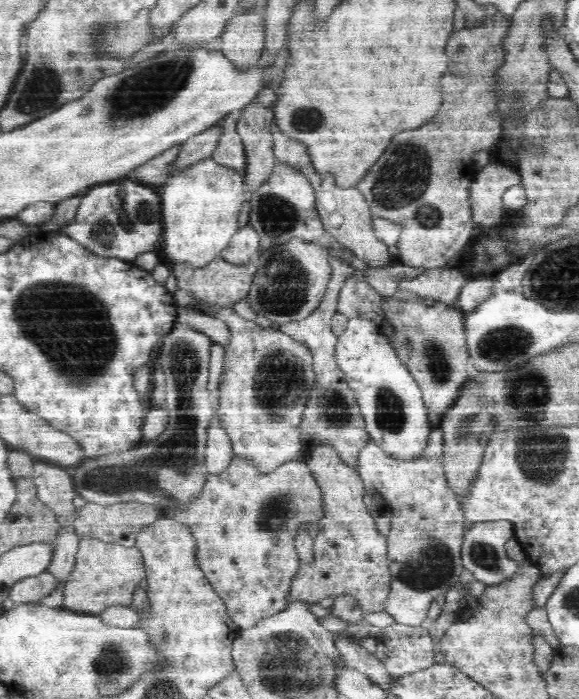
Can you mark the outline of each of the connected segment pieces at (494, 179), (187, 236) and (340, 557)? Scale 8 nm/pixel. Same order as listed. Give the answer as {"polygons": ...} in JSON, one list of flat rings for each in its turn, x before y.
{"polygons":[[[488,164,479,171,472,184,472,211,478,226,498,227,506,220,500,208,506,188,518,185,521,174,506,164]],[[214,158,189,164,160,188,164,221,164,252,172,262,188,261,204,266,230,246,238,230,238,214,245,201,242,182,236,170,226,169]],[[320,443,310,449,304,461,324,491,327,515,320,524,324,528,313,542,316,562,310,566,302,563,300,573,291,587,292,600,321,600,340,593,354,593,366,613,384,611,391,590,387,539,377,533,375,517,364,503,366,485,357,466,348,463,340,450,330,443]]]}

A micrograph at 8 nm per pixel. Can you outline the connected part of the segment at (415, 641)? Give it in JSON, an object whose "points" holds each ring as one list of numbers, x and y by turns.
{"points":[[400,623,382,629,378,643,373,647,376,658,385,666,385,671,392,679,402,678,432,666,434,661,434,642,428,633,428,626,406,626]]}

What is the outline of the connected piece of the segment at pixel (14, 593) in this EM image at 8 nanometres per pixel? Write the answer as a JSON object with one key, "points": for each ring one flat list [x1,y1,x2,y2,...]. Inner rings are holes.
{"points":[[49,572,22,578,12,585,9,599,16,605,29,604,39,598,44,598,54,588,54,585,56,585,56,579]]}

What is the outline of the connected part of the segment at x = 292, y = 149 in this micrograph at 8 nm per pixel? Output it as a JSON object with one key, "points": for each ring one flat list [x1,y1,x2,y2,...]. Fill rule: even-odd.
{"points":[[275,125,273,131,273,149,279,162,288,162,294,167,298,167,304,175,310,179,312,186,316,188,323,179,323,173,318,172,310,158,309,148,306,143,292,138]]}

